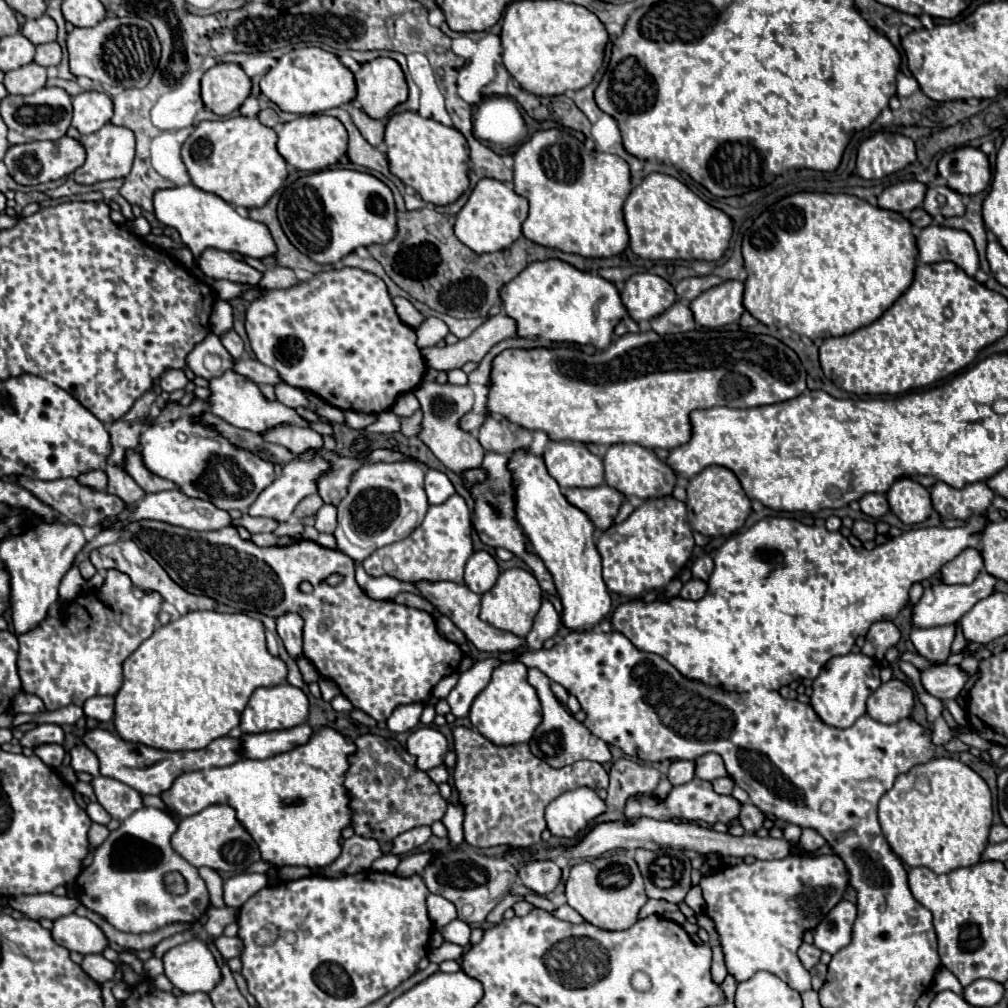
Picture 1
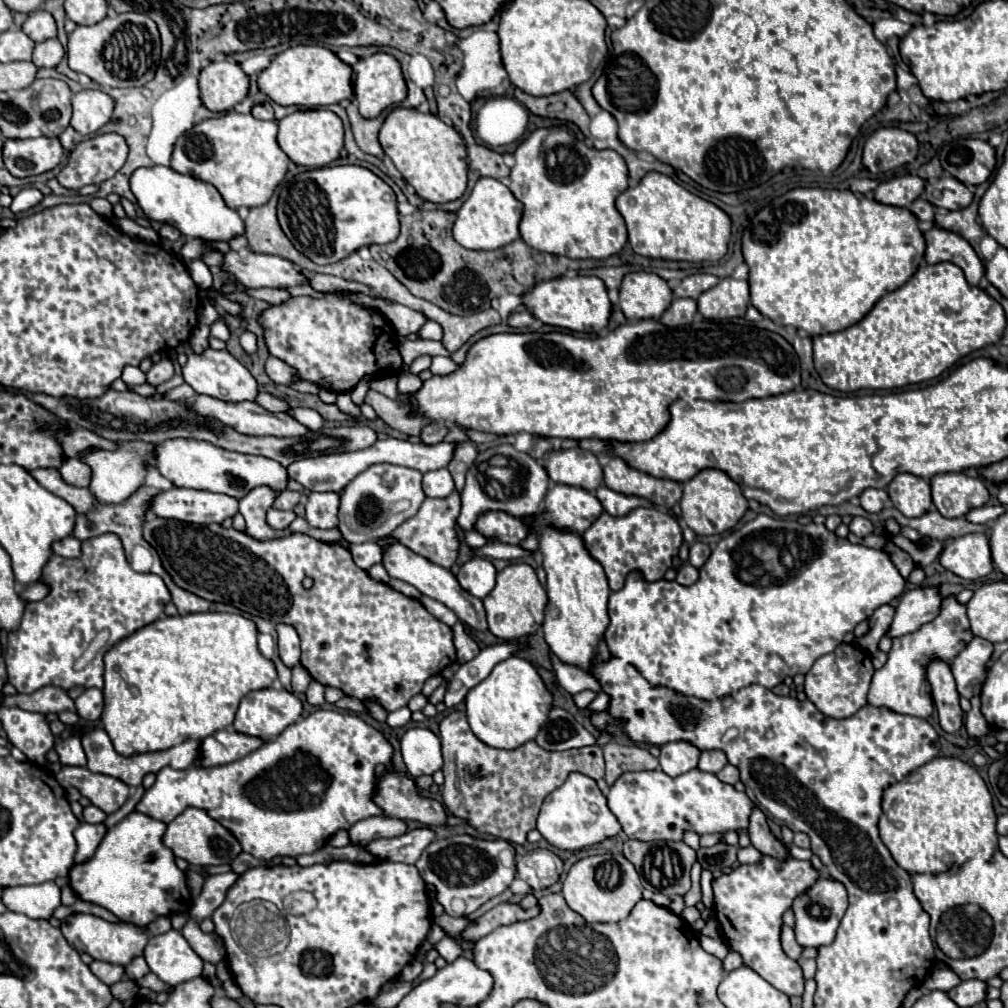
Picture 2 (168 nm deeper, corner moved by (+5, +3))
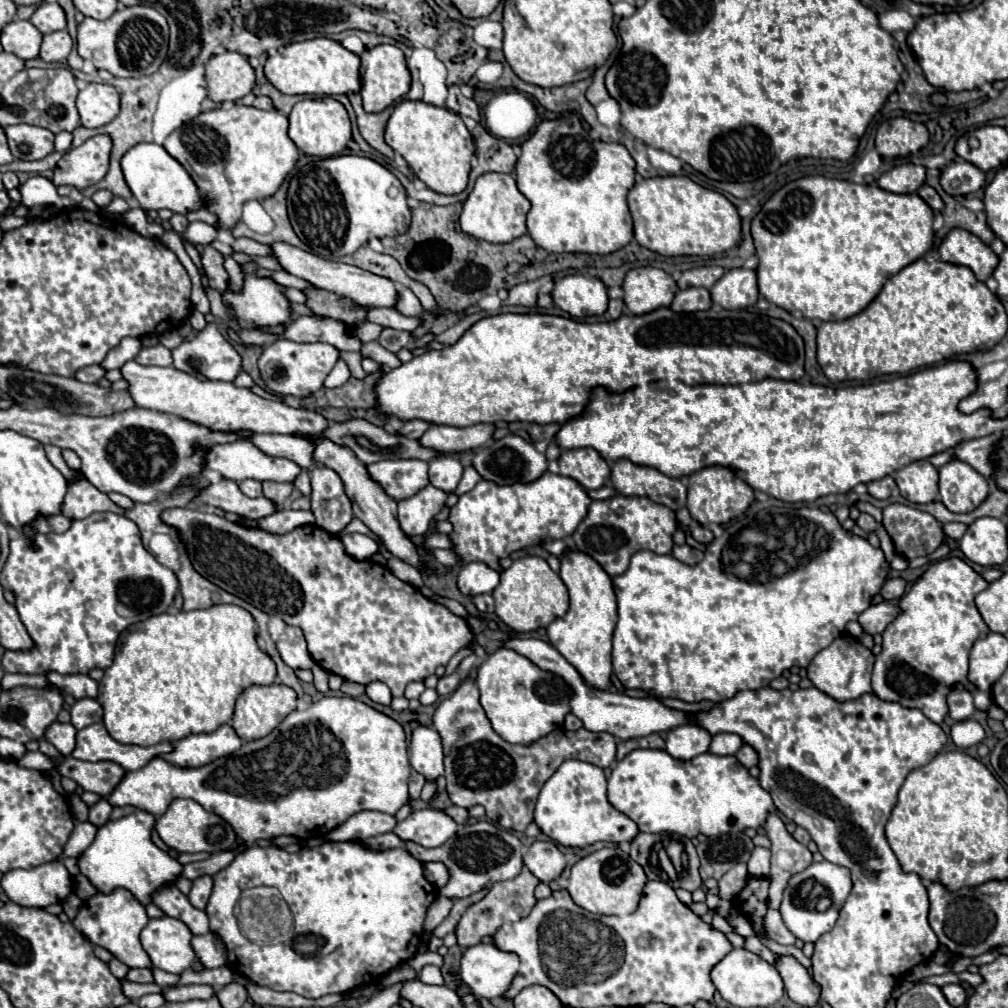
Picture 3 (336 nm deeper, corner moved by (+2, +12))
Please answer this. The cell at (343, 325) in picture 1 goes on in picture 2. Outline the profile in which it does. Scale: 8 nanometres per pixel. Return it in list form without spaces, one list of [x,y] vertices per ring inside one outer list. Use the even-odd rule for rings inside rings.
[[[327,291],[323,297],[289,297],[281,305],[271,305],[259,315],[259,325],[263,327],[263,337],[265,345],[269,349],[269,355],[281,359],[289,367],[295,369],[297,377],[303,381],[317,383],[323,389],[329,389],[333,393],[347,393],[355,389],[355,385],[371,375],[375,377],[377,373],[389,373],[397,375],[399,367],[403,365],[395,333],[387,319],[375,311],[369,309],[353,299],[349,299],[351,291]]]

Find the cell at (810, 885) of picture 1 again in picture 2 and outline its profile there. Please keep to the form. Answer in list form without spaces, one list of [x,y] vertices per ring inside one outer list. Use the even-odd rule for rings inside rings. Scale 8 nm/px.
[[[763,855],[759,863],[739,865],[731,873],[713,879],[713,911],[721,925],[723,939],[733,953],[739,953],[743,963],[757,971],[773,987],[785,995],[803,995],[803,971],[797,961],[789,959],[781,947],[783,913],[793,901],[811,889],[821,879],[821,871],[811,861],[777,859]]]

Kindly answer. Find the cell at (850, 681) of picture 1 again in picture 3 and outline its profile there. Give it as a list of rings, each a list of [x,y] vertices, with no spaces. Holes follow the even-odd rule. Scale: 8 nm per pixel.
[[[846,634],[846,636],[836,638],[828,648],[820,650],[812,658],[812,662],[808,666],[808,678],[812,680],[812,684],[818,690],[826,692],[834,700],[840,700],[840,702],[856,700],[858,696],[862,696],[862,694],[872,690],[872,686],[870,686],[872,666],[874,666],[874,654],[866,646],[862,646],[858,642],[858,638]]]

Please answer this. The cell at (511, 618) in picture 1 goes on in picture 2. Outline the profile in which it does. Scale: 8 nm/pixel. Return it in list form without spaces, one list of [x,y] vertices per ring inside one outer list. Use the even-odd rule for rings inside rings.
[[[527,563],[507,565],[503,571],[499,571],[493,591],[483,599],[489,631],[503,641],[517,641],[521,637],[533,635],[543,625],[545,605],[547,605],[547,593],[537,581],[533,567]]]

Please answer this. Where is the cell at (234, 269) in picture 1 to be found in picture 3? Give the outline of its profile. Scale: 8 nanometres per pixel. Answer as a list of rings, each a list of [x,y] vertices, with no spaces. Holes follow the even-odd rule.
[[[276,242],[272,244],[272,250],[276,254],[276,258],[280,260],[280,264],[284,266],[286,272],[310,282],[312,286],[316,288],[322,288],[322,290],[330,290],[338,296],[344,296],[344,298],[350,298],[352,302],[360,304],[360,306],[384,306],[384,308],[394,308],[396,302],[398,302],[398,290],[394,286],[394,282],[390,278],[384,278],[384,276],[378,276],[378,274],[372,274],[368,270],[362,270],[358,266],[350,266],[350,264],[344,264],[344,262],[332,262],[332,260],[326,260],[326,258],[320,258],[316,254],[310,254],[310,252],[304,252],[296,246],[290,246],[290,244],[284,244],[284,242]]]

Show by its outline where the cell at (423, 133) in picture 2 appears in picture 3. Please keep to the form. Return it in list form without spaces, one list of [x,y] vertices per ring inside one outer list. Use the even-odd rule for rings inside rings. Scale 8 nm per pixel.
[[[402,100],[386,126],[386,144],[398,152],[414,174],[434,192],[460,194],[468,186],[470,158],[474,156],[474,138],[462,118],[446,108],[438,108],[420,100]]]

